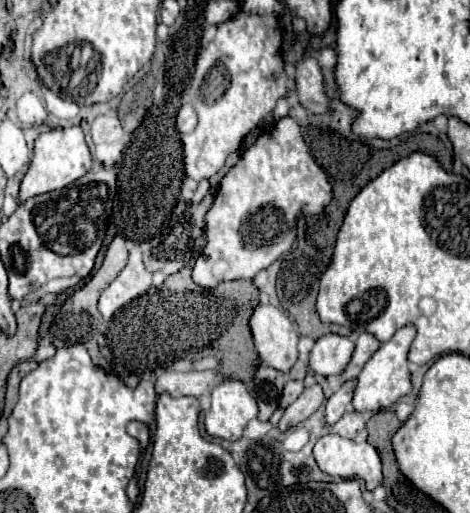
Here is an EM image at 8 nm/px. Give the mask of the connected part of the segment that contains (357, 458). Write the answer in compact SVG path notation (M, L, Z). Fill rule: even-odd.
M363 431L358 437L350 441L350 439L340 437L340 435L324 435L314 445L314 459L316 459L316 463L318 463L318 467L320 467L322 473L332 475L332 477L342 477L342 479L360 477L360 479L364 479L366 489L372 491L374 487L378 487L382 483L380 455L378 455L378 451L370 443L367 443L366 431Z

